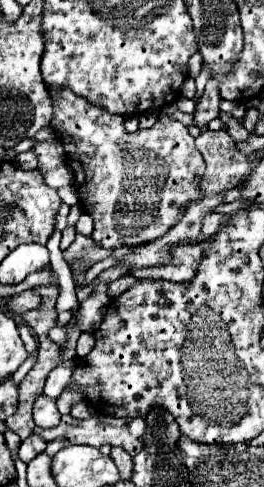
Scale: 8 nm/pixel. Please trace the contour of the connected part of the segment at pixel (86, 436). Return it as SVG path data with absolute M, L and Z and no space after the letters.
M92 414L86 420L78 420L72 416L62 416L60 424L56 428L50 430L42 430L42 428L34 428L36 434L40 434L44 440L54 440L54 438L68 438L72 444L90 444L90 446L122 446L124 450L128 450L130 456L136 456L142 448L144 442L144 420L142 418L116 418L116 416L100 416L100 414Z

